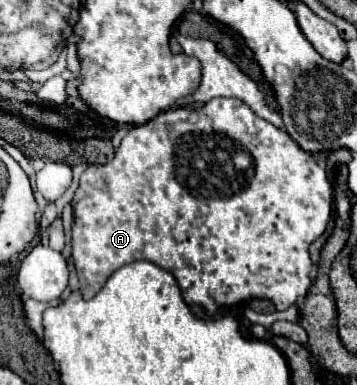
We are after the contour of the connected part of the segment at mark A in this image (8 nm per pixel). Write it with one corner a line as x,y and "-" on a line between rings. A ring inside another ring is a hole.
217,97
209,103
205,103
201,109
179,107
179,109
163,111
155,119
147,121
145,125
133,127
123,137
111,163
89,165
79,179
79,187
71,201
73,211
71,245
73,245
73,261
75,261
77,277
81,281
81,293
85,299
91,299
105,285
105,281
111,277
113,271
117,271
119,267
133,263
137,259
147,259
147,261
159,265
161,269
173,273
187,305
193,305
193,303
203,305
207,309
207,313
215,313
221,305
237,305
237,303
253,299
253,297
269,299
277,311
285,311
299,297
305,297
311,287
309,247
327,229
327,223
331,217
331,195
333,195
333,191
327,181
325,169
317,163
317,159
313,155
301,151
297,147
297,143
283,129
277,129
275,125
257,117
243,101

